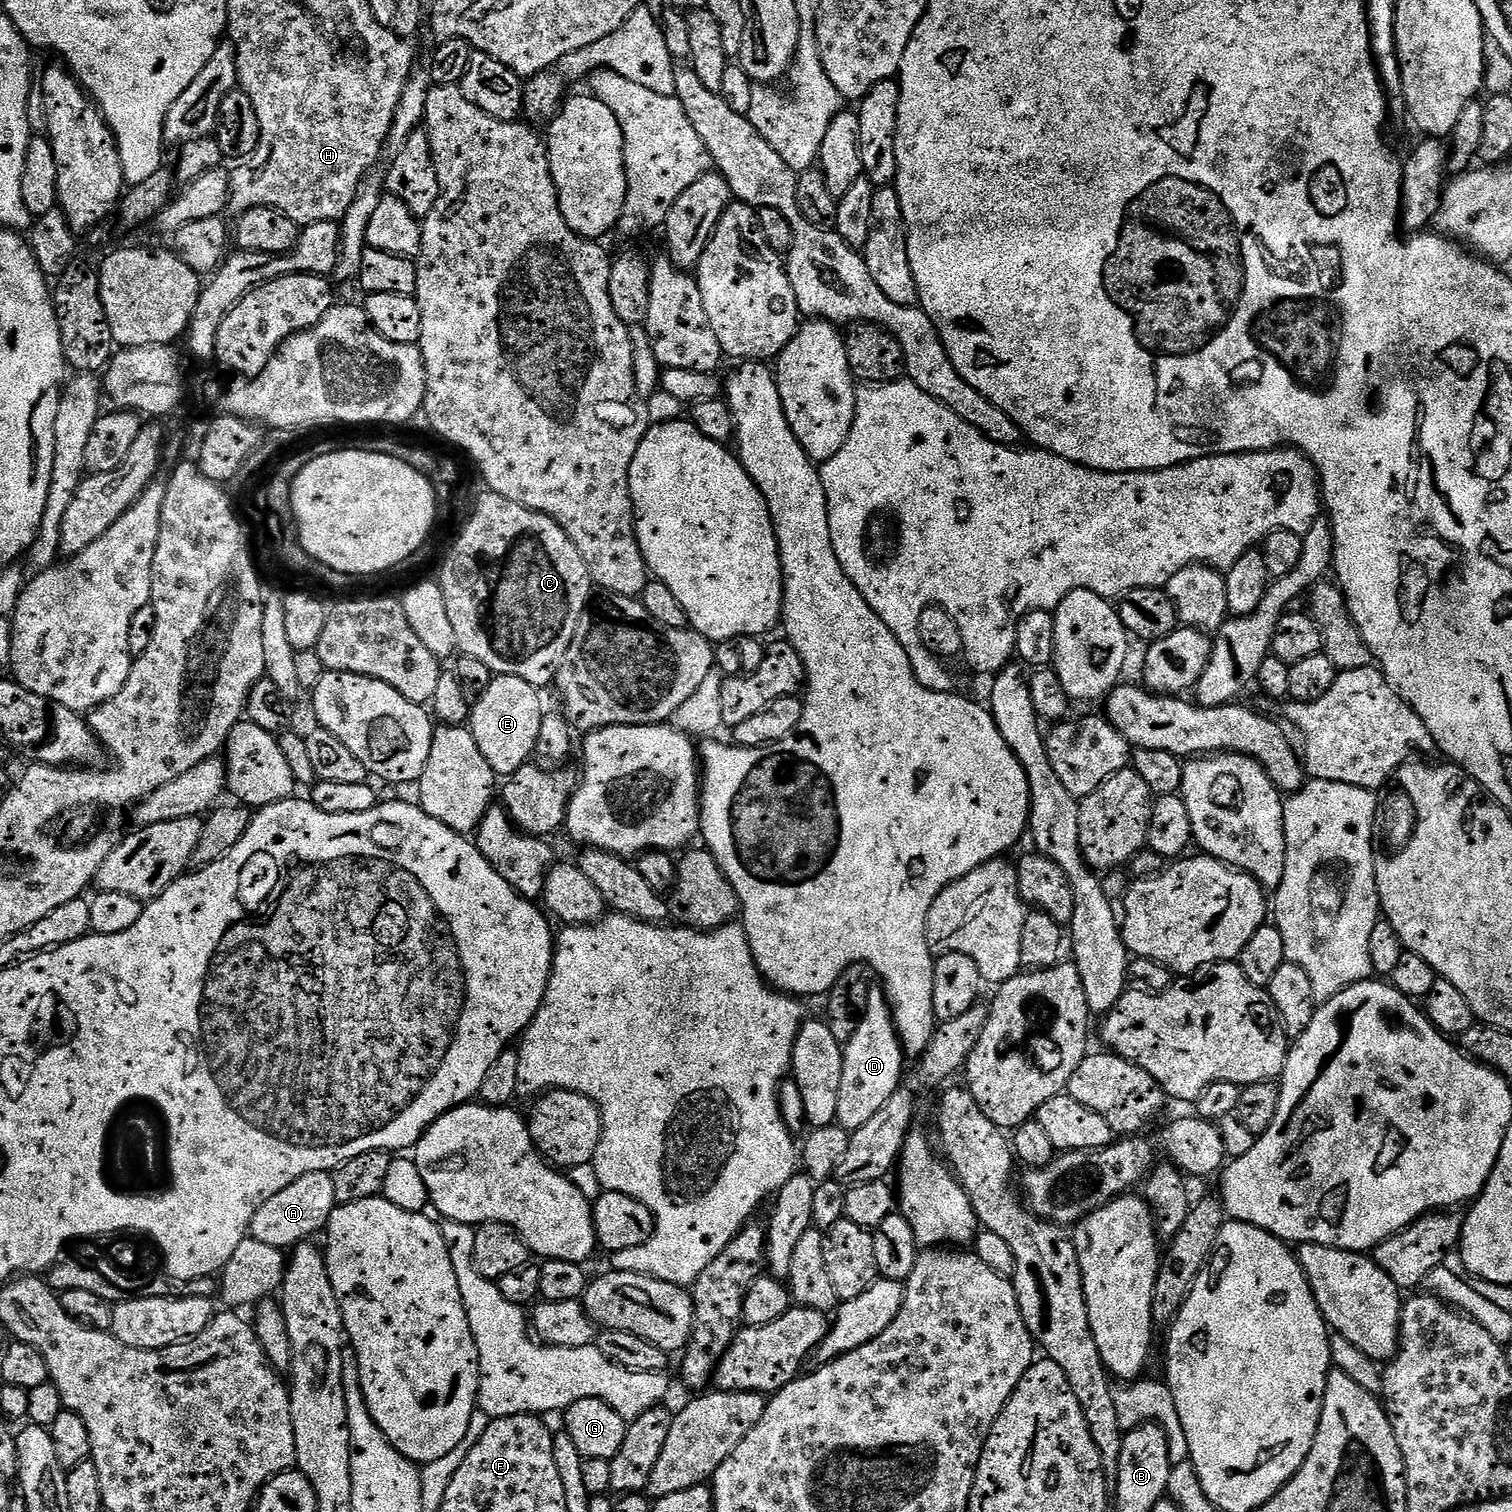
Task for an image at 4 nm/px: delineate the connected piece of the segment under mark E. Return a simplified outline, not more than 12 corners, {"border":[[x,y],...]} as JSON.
{"border":[[496,676],[470,727],[497,777],[533,759],[538,689]]}

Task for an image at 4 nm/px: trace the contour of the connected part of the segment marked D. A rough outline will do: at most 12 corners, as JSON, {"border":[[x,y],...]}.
{"border":[[870,988],[843,1045],[836,1123],[866,1126],[902,1087],[893,1005]]}

